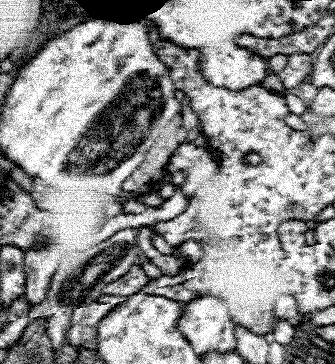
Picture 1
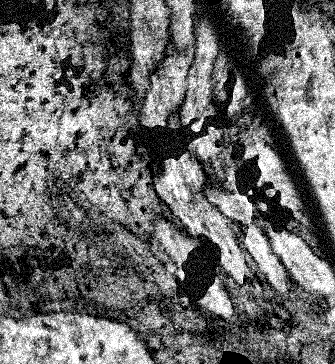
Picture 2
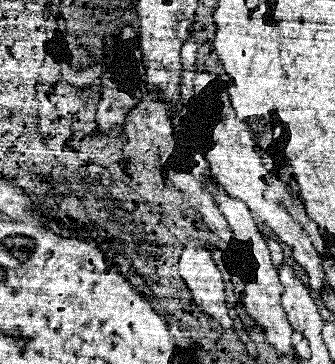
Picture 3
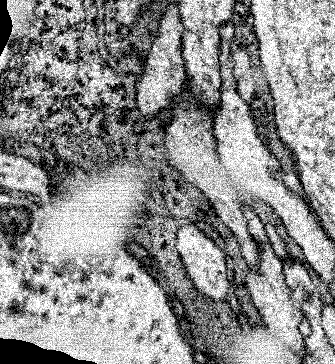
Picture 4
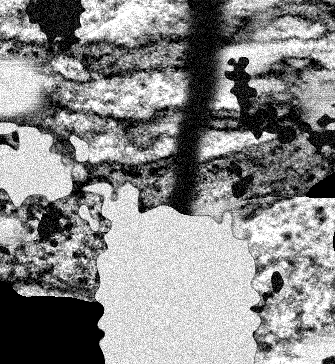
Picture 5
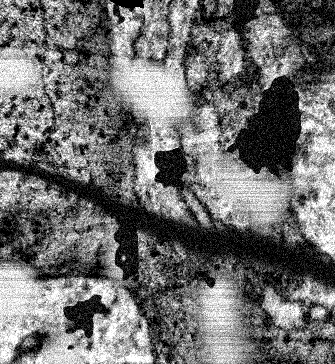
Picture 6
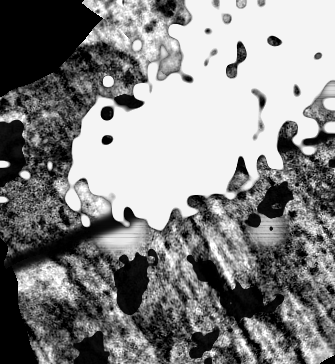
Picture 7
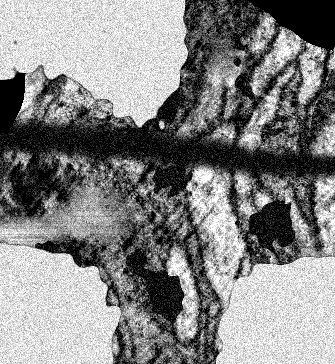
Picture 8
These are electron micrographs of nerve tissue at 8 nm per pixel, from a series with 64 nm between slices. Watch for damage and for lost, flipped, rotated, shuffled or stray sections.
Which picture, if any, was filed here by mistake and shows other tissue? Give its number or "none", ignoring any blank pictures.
1

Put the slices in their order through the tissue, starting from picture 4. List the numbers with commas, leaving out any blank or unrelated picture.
4, 3, 5, 8, 2, 6, 7

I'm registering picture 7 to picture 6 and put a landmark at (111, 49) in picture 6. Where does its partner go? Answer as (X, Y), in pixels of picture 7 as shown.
(303, 310)

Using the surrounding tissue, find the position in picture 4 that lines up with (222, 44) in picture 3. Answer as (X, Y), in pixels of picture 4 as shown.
(261, 16)

